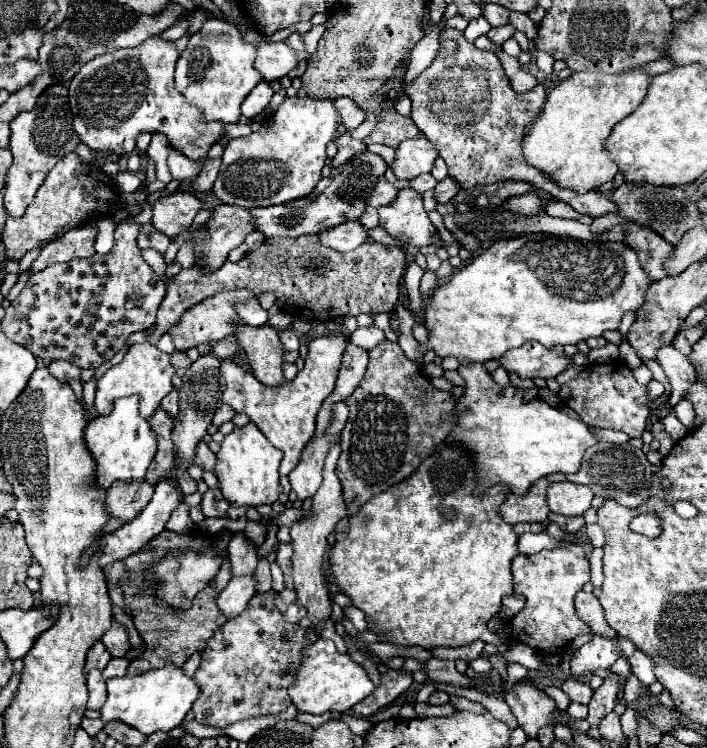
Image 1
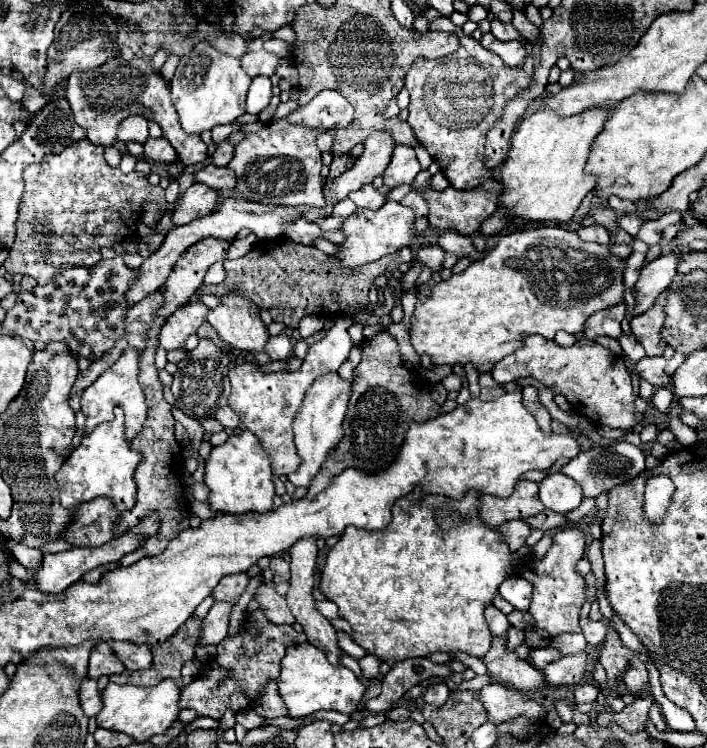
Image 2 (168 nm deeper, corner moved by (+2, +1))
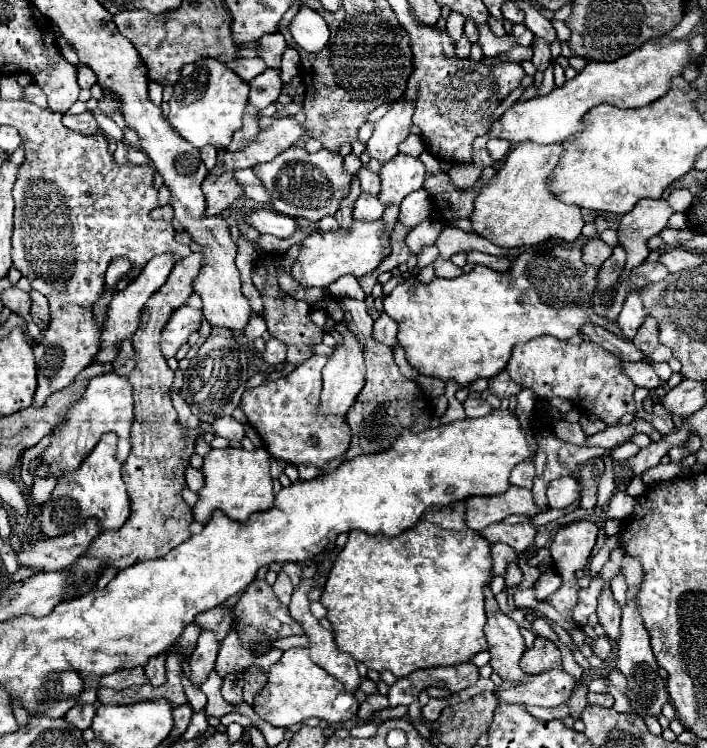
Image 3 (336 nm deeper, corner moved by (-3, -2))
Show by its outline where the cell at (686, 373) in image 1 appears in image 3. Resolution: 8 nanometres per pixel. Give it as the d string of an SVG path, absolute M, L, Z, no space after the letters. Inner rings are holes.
M622 363L624 373L632 379L632 383L636 387L646 387L646 389L654 389L658 385L662 385L662 379L654 373L652 365L648 363Z

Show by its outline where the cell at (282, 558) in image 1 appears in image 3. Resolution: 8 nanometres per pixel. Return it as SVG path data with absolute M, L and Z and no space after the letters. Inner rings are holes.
M284 571L278 573L278 579L276 579L276 583L272 587L274 587L274 593L280 599L280 603L288 605L290 603L290 595L292 595L292 583L290 583L290 579L288 579L288 575Z

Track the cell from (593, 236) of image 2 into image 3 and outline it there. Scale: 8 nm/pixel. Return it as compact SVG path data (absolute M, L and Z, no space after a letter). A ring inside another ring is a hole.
M594 237L590 243L586 243L582 253L584 253L584 263L590 263L592 267L600 269L602 263L612 255L612 247L608 247L600 237Z

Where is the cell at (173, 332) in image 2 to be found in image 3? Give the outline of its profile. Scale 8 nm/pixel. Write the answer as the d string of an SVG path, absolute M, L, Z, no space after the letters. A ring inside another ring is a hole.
M188 305L180 307L176 313L172 313L172 319L164 325L164 331L162 331L162 355L166 359L174 357L180 349L180 345L184 345L188 341L188 337L198 331L200 327L200 321L202 321L202 311L196 311Z

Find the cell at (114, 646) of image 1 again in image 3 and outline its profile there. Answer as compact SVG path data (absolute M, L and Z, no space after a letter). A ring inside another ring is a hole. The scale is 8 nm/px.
M156 655L156 657L152 657L152 659L144 665L146 677L148 677L150 683L156 685L156 687L164 685L164 679L166 679L166 667L164 667L164 663L166 663L166 655Z

